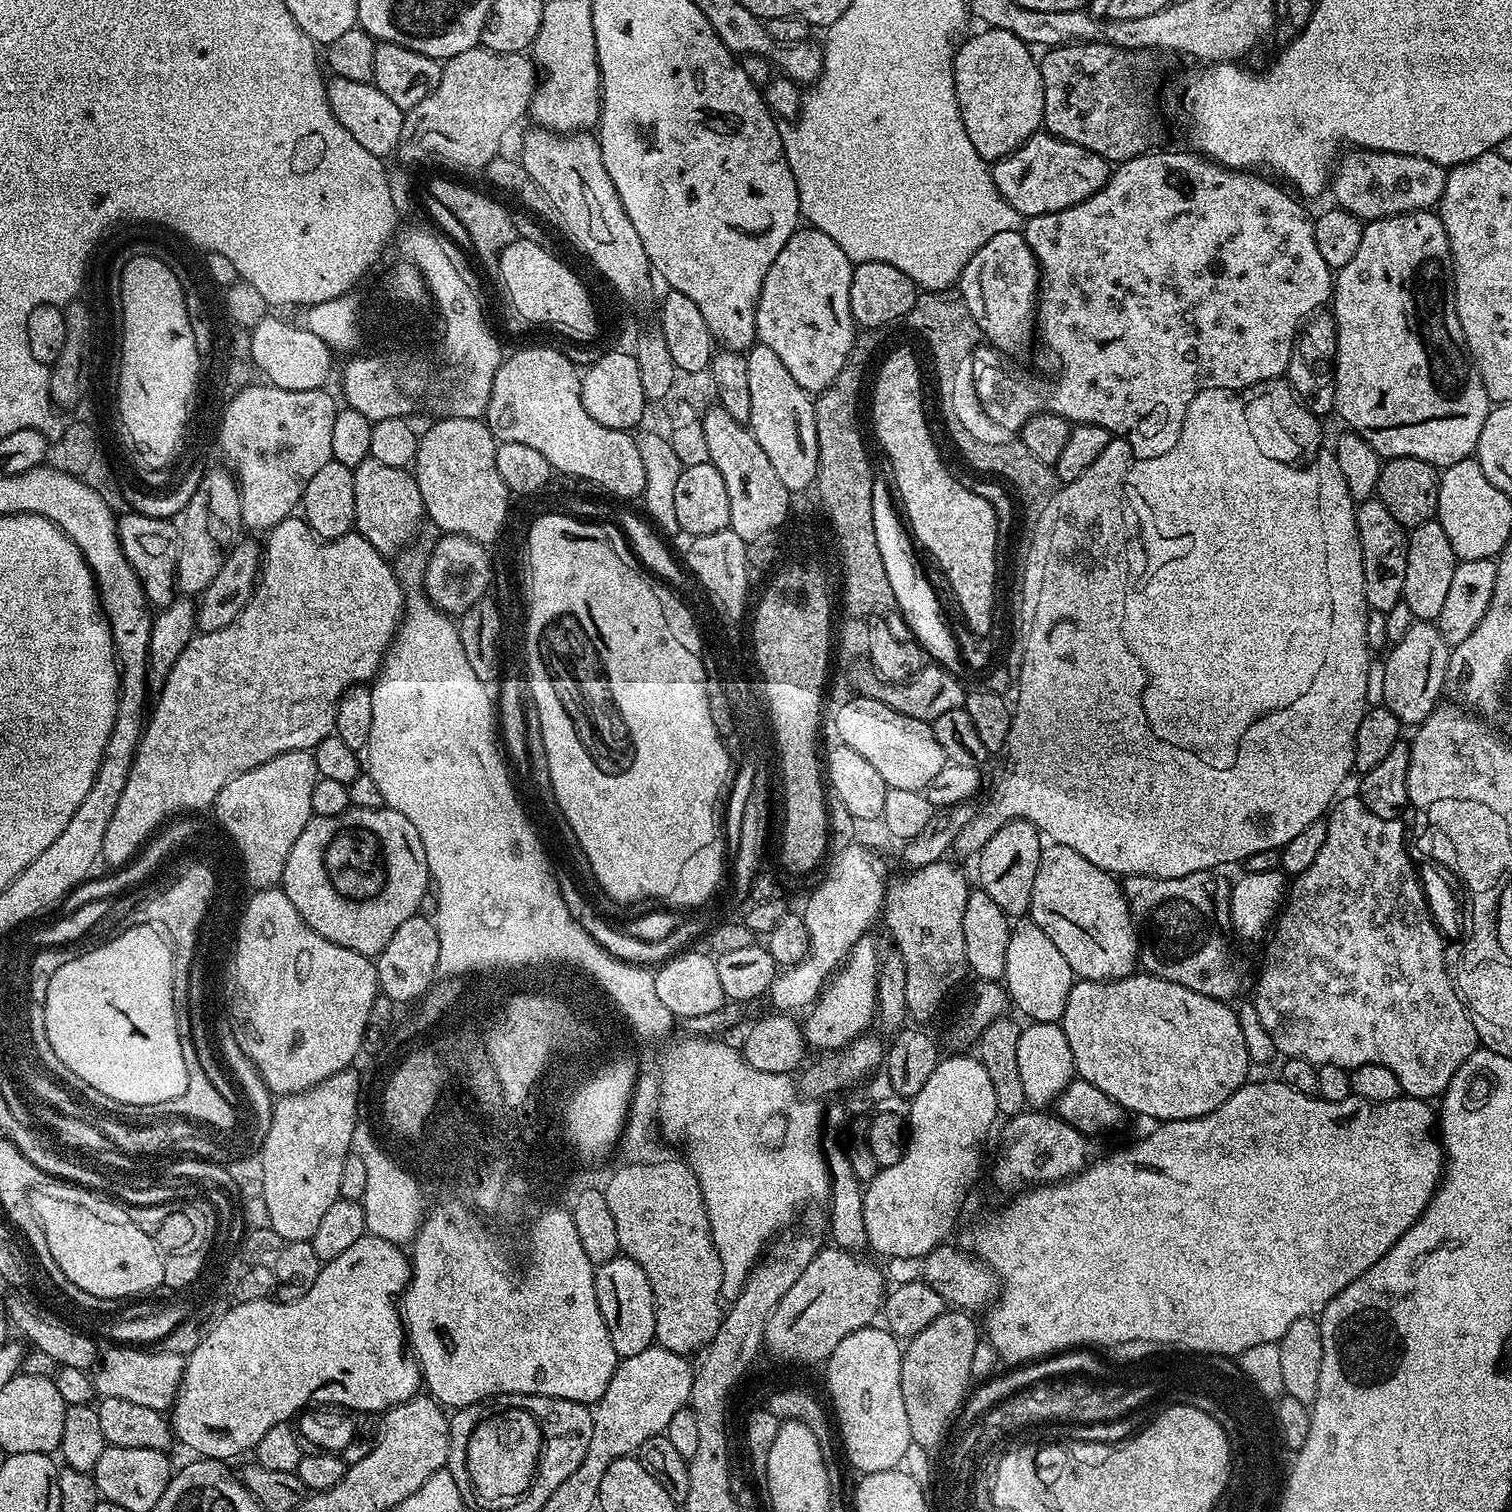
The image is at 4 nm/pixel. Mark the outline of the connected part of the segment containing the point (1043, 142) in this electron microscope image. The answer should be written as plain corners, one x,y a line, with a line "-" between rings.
1041,130
1035,132
1021,148
1014,150
1006,158
995,161
991,165
991,170
994,186
998,186
1002,198
1006,198
1006,202
1010,202
1010,206
1014,206
1014,210
1018,210
1021,217
1027,218
1047,212
1066,210
1090,198
1095,192
1104,188
1104,183
1110,175
1110,164
1109,161
1103,160
1101,156
1082,146
1066,142
1059,136
1049,136
1047,132

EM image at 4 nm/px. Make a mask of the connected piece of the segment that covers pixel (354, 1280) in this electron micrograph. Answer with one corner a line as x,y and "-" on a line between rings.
365,1234
362,1238
358,1238
358,1242
354,1242
354,1246
349,1246
344,1253
338,1254
338,1258
327,1261
321,1267
314,1286
310,1286
310,1290
306,1290
306,1294
302,1294
302,1298
283,1302
276,1298
265,1298
233,1303
231,1305
233,1308
217,1324
215,1321
208,1331
204,1333
202,1342
198,1342
198,1350
194,1350
186,1358
184,1377
176,1395
176,1402
170,1409
173,1437
179,1443
181,1440
197,1457
232,1462
235,1456
240,1456
243,1452
251,1453
262,1438
262,1434
266,1434
266,1430
270,1430
279,1424
289,1423
293,1419
291,1416
295,1412
302,1411
307,1404
316,1404
312,1406
335,1406
340,1410
353,1408
356,1412
383,1414
389,1408
411,1400
413,1396
421,1391
422,1377
420,1365
417,1364
415,1356
406,1351
406,1329
401,1309
398,1307
398,1301
403,1297
405,1288
408,1287
409,1275
410,1260
401,1245
386,1242
386,1238

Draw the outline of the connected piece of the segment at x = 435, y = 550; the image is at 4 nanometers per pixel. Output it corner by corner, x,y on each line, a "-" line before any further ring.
444,534
432,548
432,554
424,562
422,588
429,603
451,616
463,615
474,602
485,597
493,581
493,563
489,549
465,536

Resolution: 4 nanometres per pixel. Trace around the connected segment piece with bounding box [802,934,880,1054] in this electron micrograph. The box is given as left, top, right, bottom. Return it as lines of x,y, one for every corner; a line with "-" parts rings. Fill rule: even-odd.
864,935
848,951
846,963
827,981
814,1004
802,1020
802,1031
809,1049
821,1048
821,1053
835,1053
865,1035
877,1015
876,979
880,956
871,935

